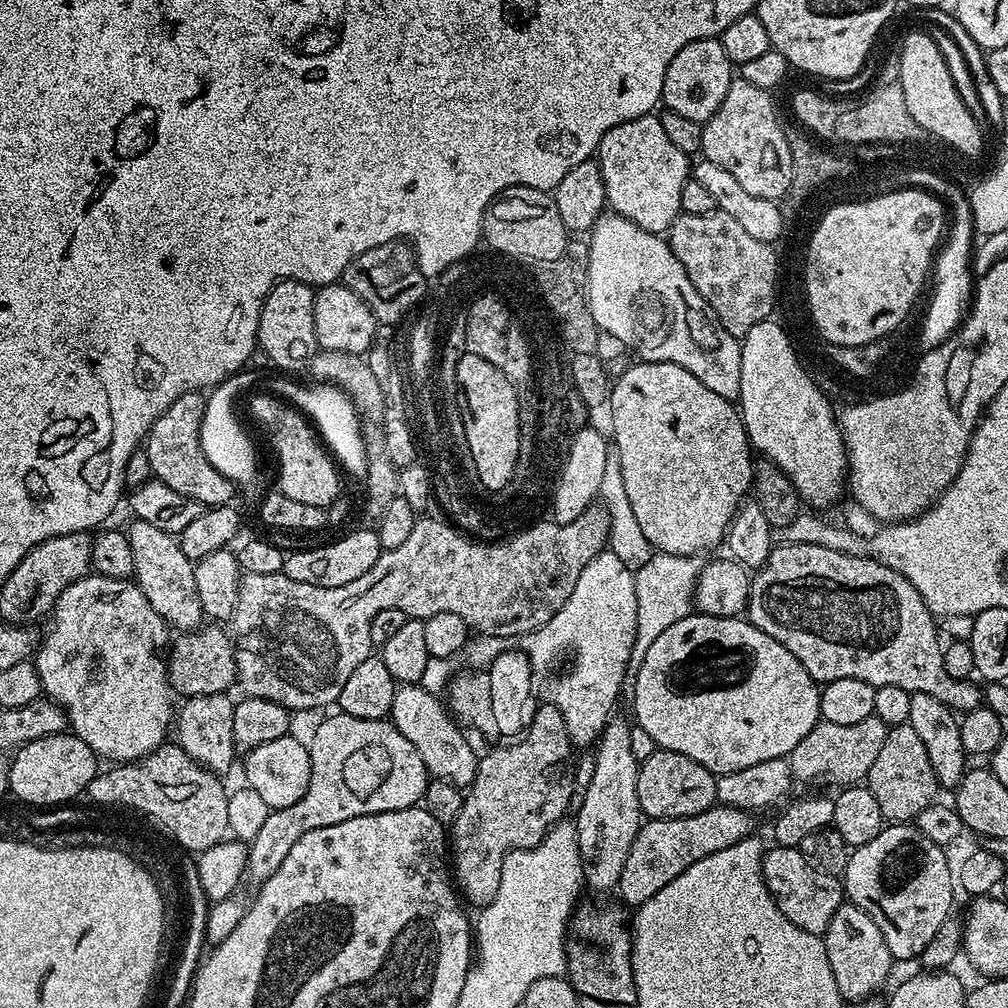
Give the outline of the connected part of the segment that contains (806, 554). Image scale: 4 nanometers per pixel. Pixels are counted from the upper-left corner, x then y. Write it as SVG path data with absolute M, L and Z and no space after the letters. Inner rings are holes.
M780 544L773 547L770 558L764 567L751 577L746 619L754 626L758 626L758 630L762 630L762 634L770 634L770 638L774 638L774 642L782 642L782 646L786 646L786 650L790 650L790 654L794 654L794 658L798 658L798 662L802 662L802 666L812 675L817 685L823 686L838 678L858 678L872 685L875 689L882 686L902 686L902 690L907 692L930 694L930 698L938 698L938 702L942 702L957 714L970 712L981 707L982 700L980 700L979 688L981 685L979 683L976 683L977 685L971 684L971 679L968 678L955 680L950 674L946 674L944 648L942 643L940 644L939 638L936 637L937 621L933 619L932 612L926 606L926 602L922 602L918 590L902 573L887 568L884 564L878 563L867 555L835 552L834 550L826 550L826 546L818 546L817 544Z

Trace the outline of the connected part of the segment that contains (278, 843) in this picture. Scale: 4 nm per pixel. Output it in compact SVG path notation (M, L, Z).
M337 711L336 716L328 716L316 728L312 740L308 744L310 754L310 782L306 794L294 806L286 806L272 810L266 822L247 845L248 870L247 879L255 882L263 882L278 870L282 858L290 852L290 846L315 828L322 826L334 826L338 822L346 822L350 818L358 818L366 814L382 814L394 810L406 810L415 808L424 799L424 793L428 790L430 774L414 746L396 729L396 725L387 719L363 720L348 716L345 712Z

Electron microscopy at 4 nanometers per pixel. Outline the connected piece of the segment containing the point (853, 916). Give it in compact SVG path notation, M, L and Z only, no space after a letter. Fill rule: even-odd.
M840 904L822 939L826 958L830 958L830 970L834 970L834 982L838 982L840 998L845 1002L869 999L875 993L872 991L882 987L884 979L892 972L894 961L886 946L886 938L882 938L882 930L878 930L878 922L857 904Z

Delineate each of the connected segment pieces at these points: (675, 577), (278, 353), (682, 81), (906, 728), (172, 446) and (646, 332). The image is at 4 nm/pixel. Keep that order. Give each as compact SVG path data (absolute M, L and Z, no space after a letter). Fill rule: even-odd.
M657 552L652 556L634 572L638 622L635 626L634 646L631 648L628 663L628 676L632 678L638 674L646 651L650 650L658 635L668 630L676 620L691 613L696 579L704 565L703 561L696 556L666 555Z
M282 280L270 290L260 315L258 348L265 352L285 373L304 372L315 358L318 345L314 328L316 292L313 285L297 280Z
M719 39L695 40L674 54L666 70L663 107L685 118L706 121L716 113L718 106L722 106L722 98L726 98L726 90L730 90L733 79L734 66L730 58L726 58L726 50L722 50Z
M909 724L889 727L886 742L882 742L882 750L878 750L878 758L874 758L874 766L868 771L866 786L870 794L874 794L878 810L882 810L888 822L915 821L916 815L937 799L936 775L926 755L926 746L922 746L922 738L918 738Z
M200 398L181 403L175 410L165 412L156 421L155 428L146 437L148 464L152 467L151 475L170 486L170 490L178 490L178 494L194 498L205 506L219 506L233 499L231 496L234 485L221 472L212 468L212 463L202 450L200 427L204 418L205 401L196 399Z
M605 211L596 219L587 237L588 245L588 276L587 280L596 280L596 286L586 286L587 303L590 311L595 314L610 312L610 320L605 328L617 345L625 344L637 352L641 361L670 362L674 366L682 366L682 370L690 370L702 386L720 386L724 380L724 372L716 361L716 348L735 349L737 337L721 326L719 318L708 301L698 294L694 282L686 274L682 262L672 253L667 239L655 232L647 232L630 222L617 212Z

